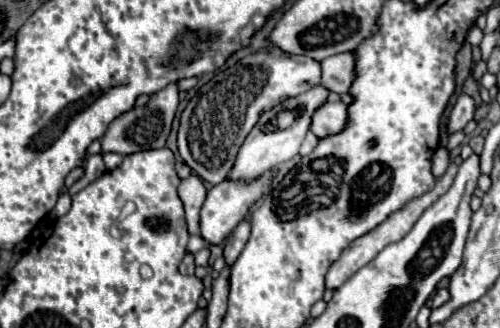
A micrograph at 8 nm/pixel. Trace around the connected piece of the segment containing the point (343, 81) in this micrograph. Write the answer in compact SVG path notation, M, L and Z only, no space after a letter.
M345 52L345 54L337 54L337 56L329 56L329 60L321 62L321 84L325 84L325 88L329 88L331 92L341 92L341 90L349 90L351 82L353 82L353 54Z

